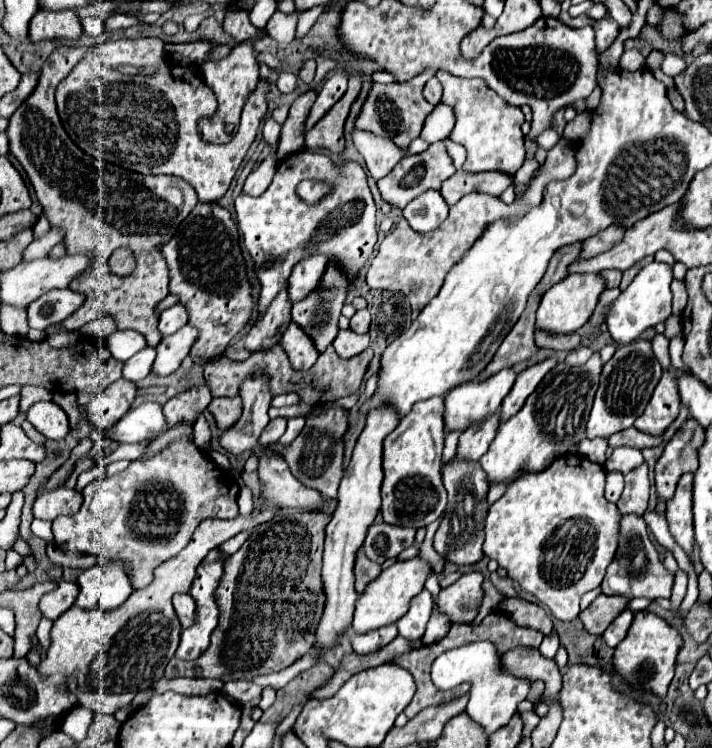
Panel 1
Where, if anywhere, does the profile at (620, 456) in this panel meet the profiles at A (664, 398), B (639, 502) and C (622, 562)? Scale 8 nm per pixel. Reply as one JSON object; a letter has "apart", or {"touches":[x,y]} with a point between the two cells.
{"A":"apart","B":{"touches":[635,468]},"C":"apart"}

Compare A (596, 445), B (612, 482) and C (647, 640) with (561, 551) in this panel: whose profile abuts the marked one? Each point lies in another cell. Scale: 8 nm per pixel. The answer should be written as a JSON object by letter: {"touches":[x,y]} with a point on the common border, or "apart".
{"A":{"touches":[590,459]},"B":{"touches":[604,491]},"C":"apart"}

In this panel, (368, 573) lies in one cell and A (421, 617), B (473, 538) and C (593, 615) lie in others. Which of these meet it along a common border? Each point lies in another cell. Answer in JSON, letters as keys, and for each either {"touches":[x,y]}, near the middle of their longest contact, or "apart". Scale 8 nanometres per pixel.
{"A":"apart","B":"apart","C":"apart"}

